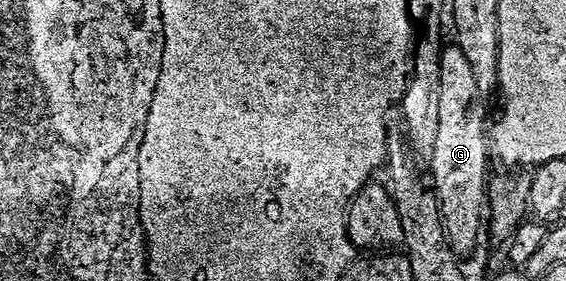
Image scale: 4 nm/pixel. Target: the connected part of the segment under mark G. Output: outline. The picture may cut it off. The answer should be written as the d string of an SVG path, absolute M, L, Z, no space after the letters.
M459 44L445 45L440 51L440 75L442 84L438 84L438 136L434 136L434 148L430 155L432 170L436 173L434 189L440 201L441 218L444 230L448 233L448 245L457 256L468 256L478 245L476 237L480 234L480 221L486 218L486 195L490 190L488 174L488 150L490 154L490 134L484 130L485 91L478 88L478 76L466 58L466 52Z

